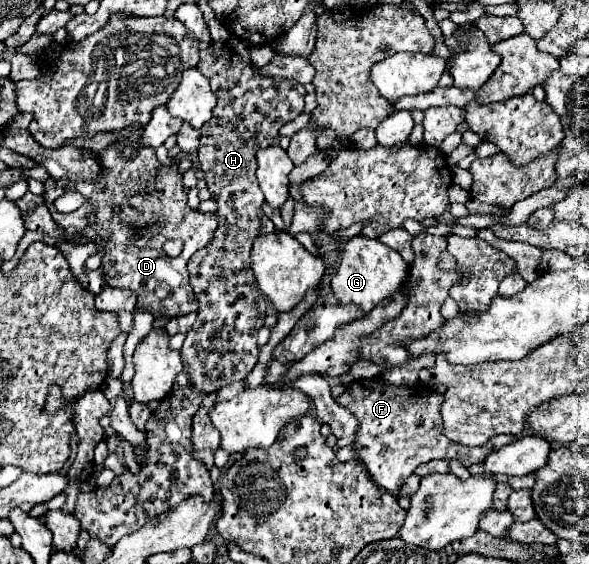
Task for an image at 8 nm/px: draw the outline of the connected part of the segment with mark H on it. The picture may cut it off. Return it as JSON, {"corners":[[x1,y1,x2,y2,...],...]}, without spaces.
{"corners":[[211,43,201,51,197,69,211,79,211,89,217,97,213,117,201,127,197,165,217,201,219,231,215,231,215,243,197,251,187,263,189,281,199,299,199,313,181,349,183,371,175,379,171,395,161,401,159,409,153,411,145,423,149,435,147,463,141,465,139,475,125,469,109,487,97,487,89,495,77,497,73,515,89,535,99,535,109,547,123,535,143,527,147,519,169,511,195,493,205,499,215,497,207,467,191,459,191,415,195,415,205,395,245,379,259,355,257,331,265,319,267,297,259,291,253,271,249,269,249,251,257,235,265,235,275,227,261,209,265,199,255,179,255,153,273,145,279,129,301,115,305,87,301,83,255,75,255,71,231,51,229,43]]}

